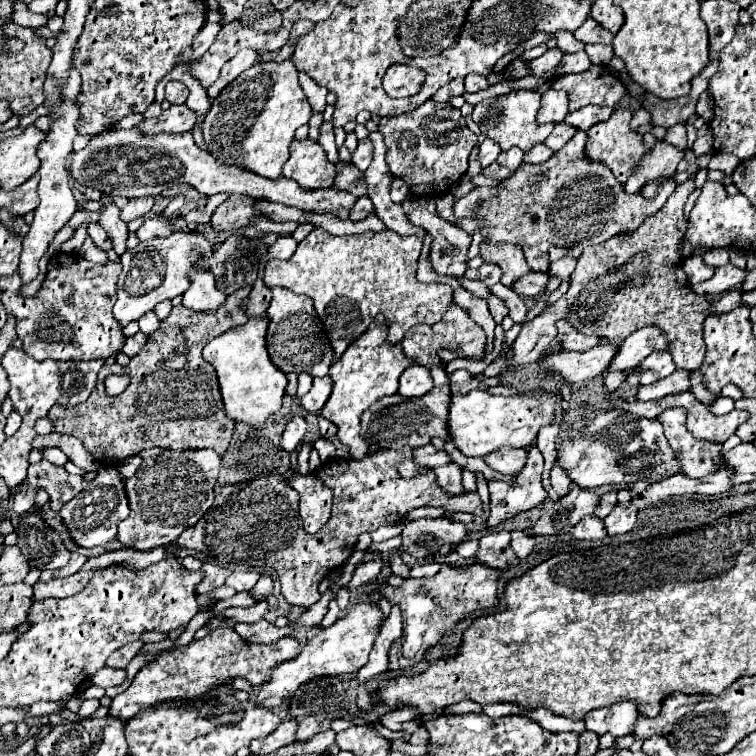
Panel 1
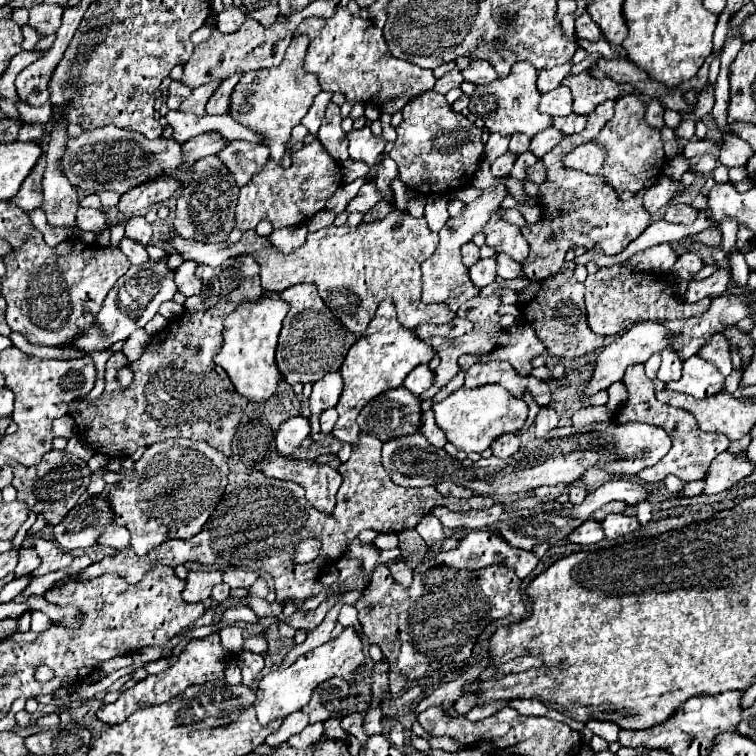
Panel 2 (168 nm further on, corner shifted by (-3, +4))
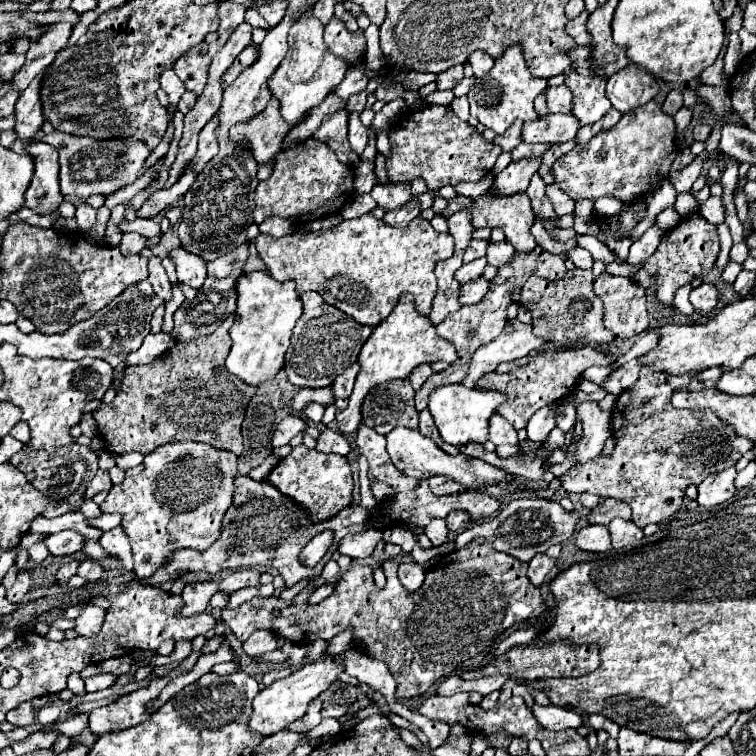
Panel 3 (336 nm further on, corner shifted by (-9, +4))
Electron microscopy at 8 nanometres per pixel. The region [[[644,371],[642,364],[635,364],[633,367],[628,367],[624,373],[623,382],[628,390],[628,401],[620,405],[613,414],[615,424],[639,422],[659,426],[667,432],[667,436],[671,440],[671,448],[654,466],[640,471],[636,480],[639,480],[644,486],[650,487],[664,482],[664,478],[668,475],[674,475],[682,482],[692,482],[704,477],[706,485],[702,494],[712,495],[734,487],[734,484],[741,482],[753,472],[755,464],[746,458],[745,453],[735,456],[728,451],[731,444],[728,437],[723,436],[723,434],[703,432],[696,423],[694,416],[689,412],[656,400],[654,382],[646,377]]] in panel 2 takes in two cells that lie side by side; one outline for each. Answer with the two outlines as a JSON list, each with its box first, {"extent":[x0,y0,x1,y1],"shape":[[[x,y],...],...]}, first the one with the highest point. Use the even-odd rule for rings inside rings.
[{"extent":[613,364,731,487],"shape":[[[635,364],[633,367],[628,367],[624,373],[623,382],[628,390],[628,401],[620,405],[613,414],[615,424],[639,422],[659,426],[667,432],[667,436],[671,440],[671,448],[654,466],[640,471],[636,480],[648,487],[664,482],[664,478],[668,475],[674,475],[682,482],[700,480],[705,475],[710,463],[722,452],[728,451],[731,441],[723,434],[703,432],[696,423],[694,416],[689,412],[656,400],[654,382],[646,377],[644,371],[642,364]]]},{"extent":[702,451,755,494],"shape":[[[729,451],[722,452],[710,463],[705,475],[703,475],[706,485],[702,494],[719,494],[719,492],[734,487],[734,484],[741,482],[753,472],[754,466],[755,464],[746,458],[745,453],[735,456]]]}]

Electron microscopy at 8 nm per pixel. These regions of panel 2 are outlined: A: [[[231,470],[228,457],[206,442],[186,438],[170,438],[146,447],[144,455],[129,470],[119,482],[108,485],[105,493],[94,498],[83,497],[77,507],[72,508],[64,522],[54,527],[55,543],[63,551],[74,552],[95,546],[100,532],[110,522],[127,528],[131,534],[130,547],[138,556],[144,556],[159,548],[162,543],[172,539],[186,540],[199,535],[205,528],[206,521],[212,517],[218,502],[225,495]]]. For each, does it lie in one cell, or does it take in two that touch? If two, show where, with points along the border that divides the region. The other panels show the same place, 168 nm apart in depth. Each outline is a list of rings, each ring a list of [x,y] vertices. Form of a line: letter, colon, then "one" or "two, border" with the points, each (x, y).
A: two, border (105, 493), (106, 503), (113, 515), (113, 520)

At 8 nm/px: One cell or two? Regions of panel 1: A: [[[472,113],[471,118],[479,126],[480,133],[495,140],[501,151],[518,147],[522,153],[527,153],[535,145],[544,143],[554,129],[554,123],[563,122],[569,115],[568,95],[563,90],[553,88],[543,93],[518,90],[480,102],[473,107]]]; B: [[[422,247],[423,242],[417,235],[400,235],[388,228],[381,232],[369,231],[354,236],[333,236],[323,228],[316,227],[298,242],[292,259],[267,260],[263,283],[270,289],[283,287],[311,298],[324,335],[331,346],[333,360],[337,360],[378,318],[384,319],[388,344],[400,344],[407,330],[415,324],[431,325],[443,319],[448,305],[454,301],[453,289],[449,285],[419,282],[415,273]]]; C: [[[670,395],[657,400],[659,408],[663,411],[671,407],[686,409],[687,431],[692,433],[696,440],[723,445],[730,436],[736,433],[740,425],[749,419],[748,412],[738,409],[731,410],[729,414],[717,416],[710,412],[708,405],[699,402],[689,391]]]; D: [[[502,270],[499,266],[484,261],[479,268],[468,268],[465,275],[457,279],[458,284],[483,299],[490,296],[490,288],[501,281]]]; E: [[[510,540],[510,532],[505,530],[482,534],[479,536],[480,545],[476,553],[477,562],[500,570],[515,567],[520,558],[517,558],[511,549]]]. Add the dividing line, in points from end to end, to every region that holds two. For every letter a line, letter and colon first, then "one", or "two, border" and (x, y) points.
A: two, border (542, 93), (539, 99), (539, 107), (535, 113), (535, 119), (539, 123), (553, 123)
B: one
C: one
D: two, border (463, 275), (471, 279), (477, 279), (489, 288)
E: one

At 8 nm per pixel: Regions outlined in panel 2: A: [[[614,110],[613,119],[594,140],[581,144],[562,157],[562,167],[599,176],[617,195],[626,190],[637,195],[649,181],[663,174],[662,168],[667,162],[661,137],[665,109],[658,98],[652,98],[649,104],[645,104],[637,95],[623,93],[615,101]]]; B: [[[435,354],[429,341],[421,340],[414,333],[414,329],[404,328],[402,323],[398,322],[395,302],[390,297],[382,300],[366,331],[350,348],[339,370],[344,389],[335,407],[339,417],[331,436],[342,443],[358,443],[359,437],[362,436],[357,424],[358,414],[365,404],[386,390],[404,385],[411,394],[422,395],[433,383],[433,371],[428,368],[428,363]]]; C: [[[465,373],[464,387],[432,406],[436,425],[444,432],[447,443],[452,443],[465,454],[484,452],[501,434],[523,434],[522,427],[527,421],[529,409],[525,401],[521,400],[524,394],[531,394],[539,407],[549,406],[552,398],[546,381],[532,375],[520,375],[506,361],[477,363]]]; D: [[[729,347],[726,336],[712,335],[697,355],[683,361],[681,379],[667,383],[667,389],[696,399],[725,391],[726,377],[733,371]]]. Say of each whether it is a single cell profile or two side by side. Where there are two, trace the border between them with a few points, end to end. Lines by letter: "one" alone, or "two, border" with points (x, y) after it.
A: two, border (647, 104), (644, 114), (645, 121), (660, 131)
B: two, border (427, 365), (422, 363), (414, 367), (403, 379), (403, 384)
C: two, border (464, 387), (471, 388), (479, 384), (492, 382), (502, 385), (520, 399)
D: two, border (696, 355), (710, 361), (725, 377)

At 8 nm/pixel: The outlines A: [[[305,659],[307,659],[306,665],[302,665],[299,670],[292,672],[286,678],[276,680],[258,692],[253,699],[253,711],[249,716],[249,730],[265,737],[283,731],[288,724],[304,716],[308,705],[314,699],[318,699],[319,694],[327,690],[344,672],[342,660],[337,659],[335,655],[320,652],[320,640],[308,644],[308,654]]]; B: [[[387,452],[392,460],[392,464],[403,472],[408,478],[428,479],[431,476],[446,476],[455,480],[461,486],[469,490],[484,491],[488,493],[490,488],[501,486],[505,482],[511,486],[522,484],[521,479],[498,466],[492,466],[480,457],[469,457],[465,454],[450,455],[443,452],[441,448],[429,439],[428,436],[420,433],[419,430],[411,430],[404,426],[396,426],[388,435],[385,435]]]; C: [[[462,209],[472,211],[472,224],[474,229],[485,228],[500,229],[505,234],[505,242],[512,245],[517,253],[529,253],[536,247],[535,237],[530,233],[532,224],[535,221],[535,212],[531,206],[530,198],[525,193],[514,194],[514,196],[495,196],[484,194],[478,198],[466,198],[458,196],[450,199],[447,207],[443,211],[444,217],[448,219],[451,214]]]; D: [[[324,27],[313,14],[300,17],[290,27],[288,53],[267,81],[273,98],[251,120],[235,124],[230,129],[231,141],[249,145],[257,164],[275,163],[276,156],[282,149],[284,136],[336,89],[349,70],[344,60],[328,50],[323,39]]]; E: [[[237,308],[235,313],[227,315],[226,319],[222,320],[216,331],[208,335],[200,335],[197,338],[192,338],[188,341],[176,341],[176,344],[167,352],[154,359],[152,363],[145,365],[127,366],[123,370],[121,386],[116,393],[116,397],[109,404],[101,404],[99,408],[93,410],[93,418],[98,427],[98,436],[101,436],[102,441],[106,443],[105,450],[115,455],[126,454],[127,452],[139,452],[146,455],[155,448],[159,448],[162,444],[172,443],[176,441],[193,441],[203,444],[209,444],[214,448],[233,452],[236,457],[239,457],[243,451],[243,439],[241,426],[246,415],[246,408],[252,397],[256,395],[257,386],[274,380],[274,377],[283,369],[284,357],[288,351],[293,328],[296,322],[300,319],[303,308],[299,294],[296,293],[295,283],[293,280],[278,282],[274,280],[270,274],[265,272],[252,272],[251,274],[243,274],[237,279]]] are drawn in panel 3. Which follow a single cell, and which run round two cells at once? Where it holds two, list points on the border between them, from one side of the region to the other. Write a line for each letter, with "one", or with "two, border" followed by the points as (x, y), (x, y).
A: one
B: one
C: one
D: two, border (273, 98), (279, 103), (279, 114), (292, 127)
E: two, border (235, 313), (228, 328), (231, 346), (224, 364), (233, 374), (256, 387)

